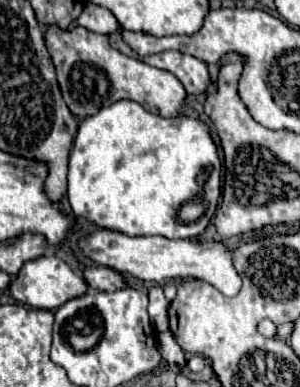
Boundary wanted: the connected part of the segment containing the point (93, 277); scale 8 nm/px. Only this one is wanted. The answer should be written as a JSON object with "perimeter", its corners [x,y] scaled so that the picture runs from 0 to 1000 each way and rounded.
{"perimeter":[[[320,687],[320,693],[280,698],[280,724],[300,744],[340,749],[340,755],[380,755],[380,749],[400,749],[407,739],[427,739],[400,703],[353,693],[353,687]]]}

